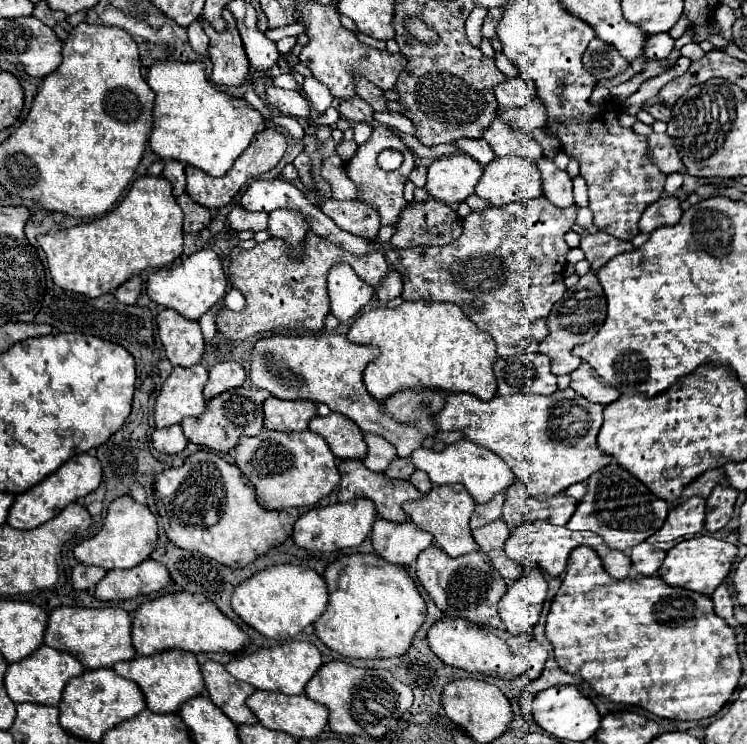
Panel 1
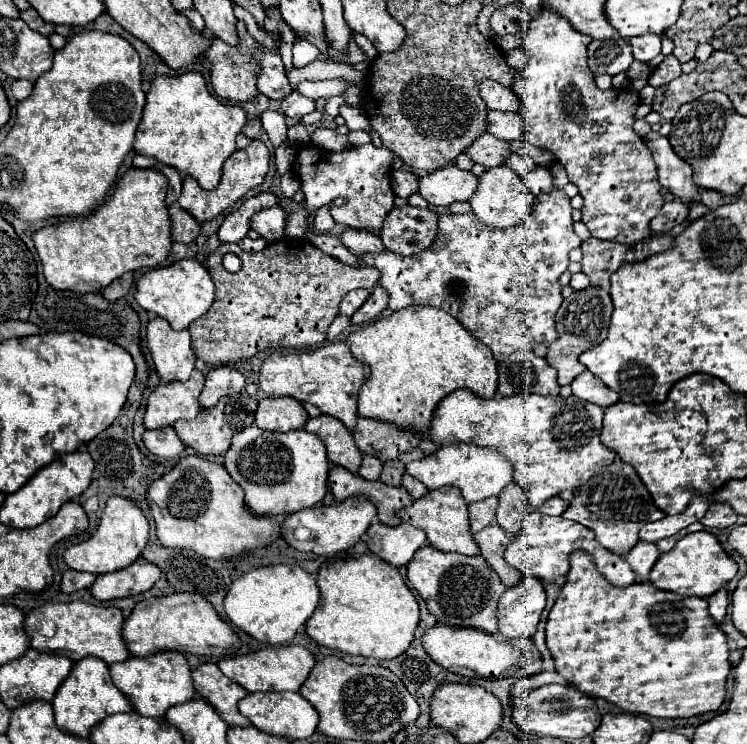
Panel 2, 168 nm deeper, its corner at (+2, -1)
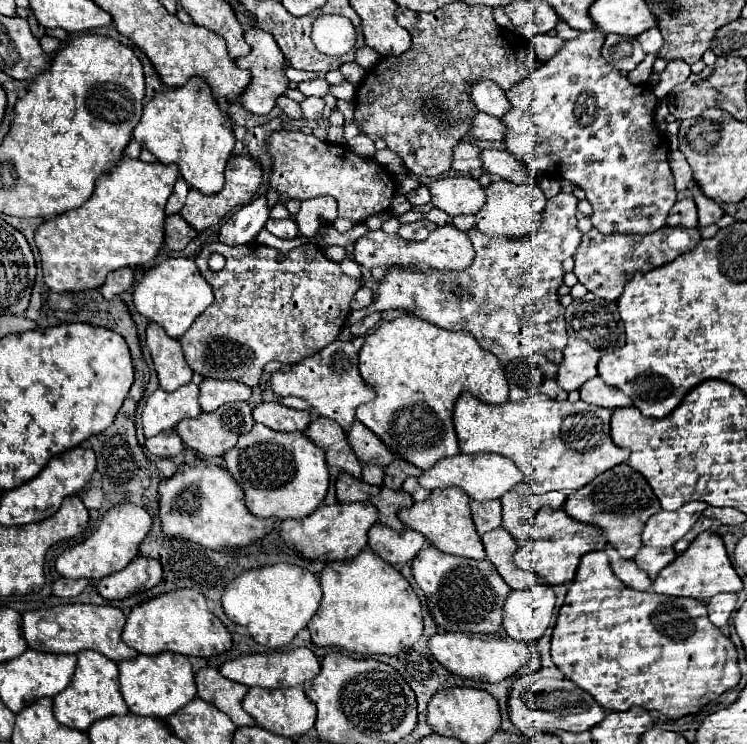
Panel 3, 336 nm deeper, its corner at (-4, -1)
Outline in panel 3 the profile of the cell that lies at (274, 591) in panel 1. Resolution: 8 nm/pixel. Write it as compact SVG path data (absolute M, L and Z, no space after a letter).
M273 564L245 570L233 578L221 596L221 604L227 618L233 624L245 626L257 644L267 648L281 648L287 646L313 618L321 604L321 588L319 580L301 566Z

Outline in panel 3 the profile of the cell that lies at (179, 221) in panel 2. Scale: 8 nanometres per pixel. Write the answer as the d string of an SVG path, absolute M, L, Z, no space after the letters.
M173 214L173 216L165 218L163 246L167 250L183 250L195 236L197 236L197 232L179 214Z

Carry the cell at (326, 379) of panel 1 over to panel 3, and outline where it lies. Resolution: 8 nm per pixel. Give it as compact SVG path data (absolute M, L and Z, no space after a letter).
M353 338L353 340L335 340L317 354L285 368L273 372L269 384L277 396L297 396L303 398L309 408L317 416L325 416L335 420L343 430L349 430L355 420L357 406L371 402L375 398L375 392L363 382L359 370L357 370L357 354L363 346L365 338Z

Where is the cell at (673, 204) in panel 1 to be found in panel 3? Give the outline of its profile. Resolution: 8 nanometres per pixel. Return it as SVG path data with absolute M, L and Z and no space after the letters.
M683 198L675 202L671 214L667 218L669 226L683 226L683 228L697 228L697 204L693 198Z

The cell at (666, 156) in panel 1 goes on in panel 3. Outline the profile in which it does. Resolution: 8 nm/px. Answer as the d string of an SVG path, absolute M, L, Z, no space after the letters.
M691 184L691 186L689 186L689 190L695 194L695 196L693 196L693 200L699 204L699 226L715 224L717 220L721 220L721 218L725 216L723 208L721 208L717 202L711 202L711 198L703 196L703 194L701 194L701 190L699 190L695 184Z

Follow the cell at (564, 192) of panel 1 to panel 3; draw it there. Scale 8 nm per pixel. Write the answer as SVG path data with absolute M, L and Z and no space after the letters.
M483 150L479 158L483 162L483 168L493 176L509 180L513 184L531 182L527 166L523 166L523 162L515 162L515 158L511 158L511 154L507 154L505 150Z

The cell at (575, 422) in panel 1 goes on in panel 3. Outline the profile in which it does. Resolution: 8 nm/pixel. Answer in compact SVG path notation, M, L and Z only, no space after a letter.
M463 392L455 404L453 424L459 438L459 448L465 454L495 452L511 458L525 474L533 494L553 490L571 492L589 484L605 470L623 464L629 450L613 444L609 434L611 410L579 402L559 402L549 396L529 396L519 402L491 406Z

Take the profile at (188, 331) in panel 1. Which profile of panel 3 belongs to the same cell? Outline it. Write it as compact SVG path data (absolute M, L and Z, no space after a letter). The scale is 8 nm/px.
M151 322L147 326L145 342L147 342L147 348L151 352L155 370L157 370L159 386L165 392L173 392L173 390L181 388L183 384L191 382L193 370L185 362L183 350L177 346L175 338L167 336L161 326Z

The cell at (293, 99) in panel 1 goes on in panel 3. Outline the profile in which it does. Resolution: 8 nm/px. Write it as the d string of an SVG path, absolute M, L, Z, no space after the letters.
M311 96L311 98L305 98L301 102L301 110L305 114L305 120L319 120L323 116L323 108L325 108L323 98Z

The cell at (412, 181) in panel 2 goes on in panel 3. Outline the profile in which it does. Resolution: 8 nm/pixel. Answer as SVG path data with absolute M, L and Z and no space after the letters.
M419 186L419 188L415 188L415 190L411 190L411 192L407 194L407 200L409 200L411 204L427 204L427 202L431 200L431 194L429 194L427 186Z

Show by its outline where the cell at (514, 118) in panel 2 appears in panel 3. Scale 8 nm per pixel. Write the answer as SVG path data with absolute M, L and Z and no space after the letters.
M477 112L471 120L469 136L475 140L503 140L503 124L495 116Z

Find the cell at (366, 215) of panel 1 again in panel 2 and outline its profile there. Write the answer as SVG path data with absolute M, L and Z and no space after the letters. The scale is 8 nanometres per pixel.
M347 228L341 234L341 242L353 252L353 254L363 254L363 252L379 252L385 250L381 238L369 230L353 230Z

